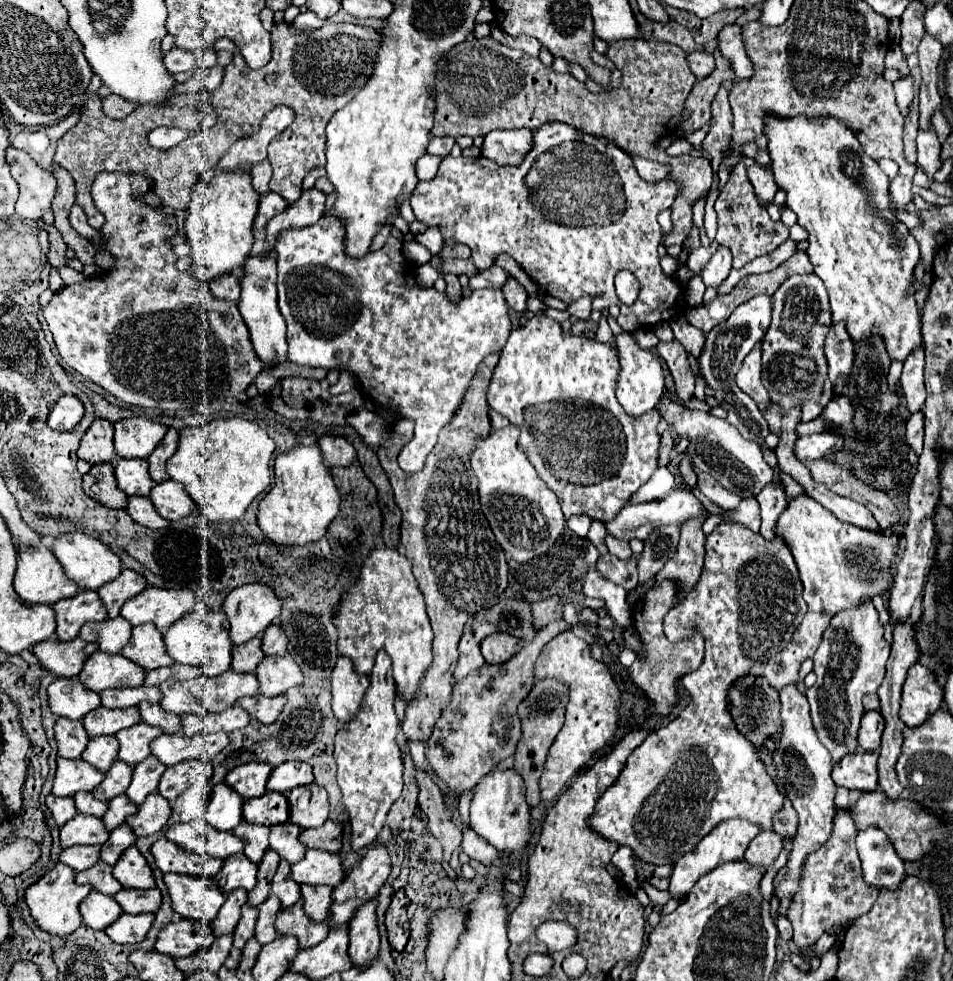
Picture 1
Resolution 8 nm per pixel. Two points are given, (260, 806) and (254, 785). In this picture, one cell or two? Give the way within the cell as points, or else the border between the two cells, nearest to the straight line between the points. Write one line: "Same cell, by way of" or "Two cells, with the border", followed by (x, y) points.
Two cells, with the border (244, 800), (252, 799), (255, 797), (262, 797), (266, 793), (266, 791)

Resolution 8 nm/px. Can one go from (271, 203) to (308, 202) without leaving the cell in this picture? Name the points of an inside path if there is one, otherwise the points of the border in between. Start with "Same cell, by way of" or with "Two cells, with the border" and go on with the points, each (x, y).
Two cells, with the border (266, 231), (269, 221), (271, 221), (273, 217), (279, 215), (279, 213), (283, 213), (283, 211), (287, 209), (287, 207), (291, 203)

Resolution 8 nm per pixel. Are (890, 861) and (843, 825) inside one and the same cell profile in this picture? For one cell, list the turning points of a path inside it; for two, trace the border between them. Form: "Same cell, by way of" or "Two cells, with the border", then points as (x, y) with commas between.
Two cells, with the border (860, 831), (856, 838), (856, 844), (858, 847), (859, 857), (862, 863), (864, 880), (869, 885), (879, 888), (880, 890)

